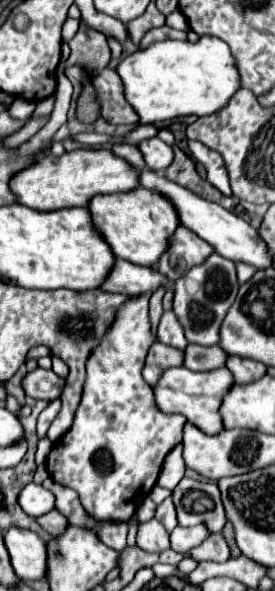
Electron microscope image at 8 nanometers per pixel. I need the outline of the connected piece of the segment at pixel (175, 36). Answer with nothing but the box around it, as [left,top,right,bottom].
[141,26,187,48]

